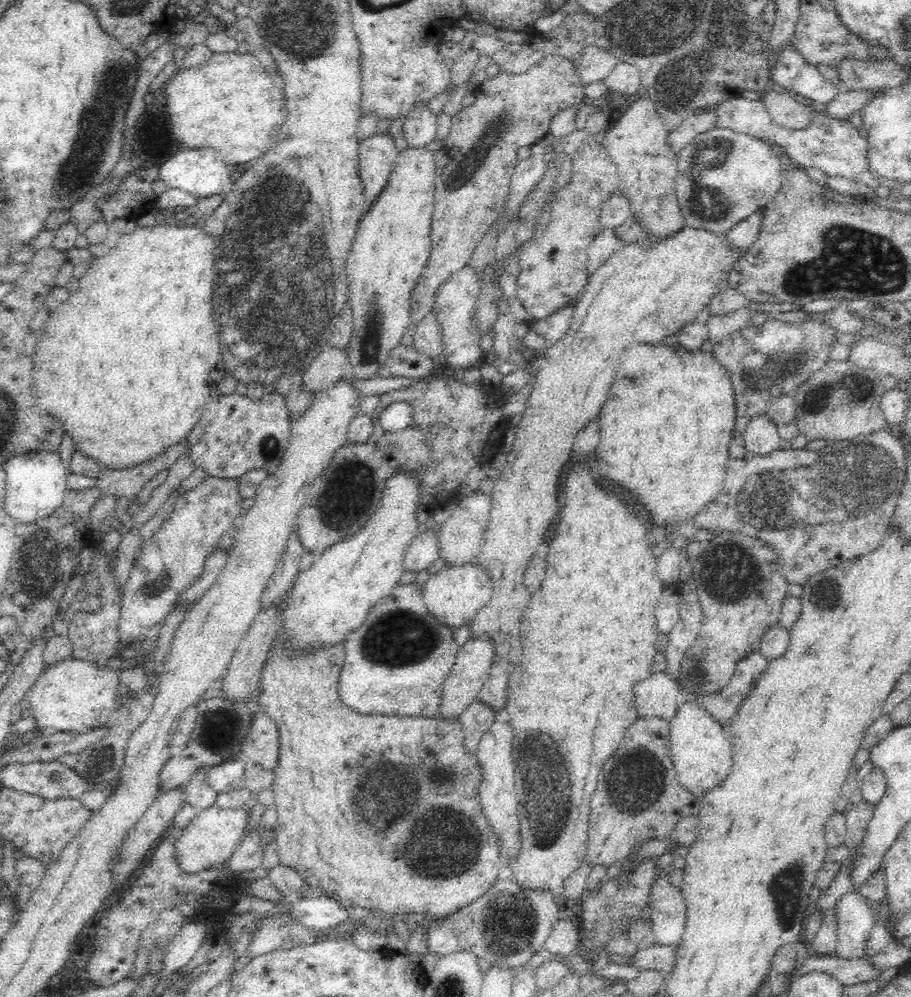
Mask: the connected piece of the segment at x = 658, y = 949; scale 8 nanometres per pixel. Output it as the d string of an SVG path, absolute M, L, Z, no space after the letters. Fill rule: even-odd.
M658 943L638 950L632 956L632 964L636 966L639 971L656 970L664 974L665 977L671 974L676 963L675 948L671 946L662 946Z

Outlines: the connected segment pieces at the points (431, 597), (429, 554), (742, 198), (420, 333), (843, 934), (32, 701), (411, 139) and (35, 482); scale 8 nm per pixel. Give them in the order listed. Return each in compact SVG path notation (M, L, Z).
M466 563L463 565L446 564L423 584L422 596L430 614L442 625L450 629L458 629L461 626L469 625L478 611L488 604L494 587L490 582L490 573L480 567L478 563Z
M426 530L418 533L407 549L404 570L418 573L427 569L438 558L440 558L440 550L436 530Z
M714 127L701 132L677 156L674 188L686 224L726 234L735 224L764 208L782 184L780 157L766 141L732 129Z
M433 310L411 329L413 331L413 349L416 352L432 359L442 354L442 349L444 349L442 331Z
M848 891L834 905L837 918L837 946L833 955L844 959L862 959L865 944L876 922L877 908L860 893Z
M72 656L45 666L34 686L26 693L24 704L30 708L30 714L36 720L38 728L42 730L58 732L88 732L92 728L100 728L111 723L117 714L116 701L118 696L118 684L121 683L119 671L106 667L100 667L89 660L76 659Z
M426 103L414 105L407 114L402 128L402 136L408 148L420 148L436 139L437 115L430 111Z
M36 451L9 458L1 469L6 472L5 512L17 523L32 524L54 514L67 494L67 472L58 451Z

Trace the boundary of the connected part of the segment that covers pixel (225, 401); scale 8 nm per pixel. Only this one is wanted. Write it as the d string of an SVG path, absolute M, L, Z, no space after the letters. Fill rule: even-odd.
M236 391L228 396L218 396L204 405L202 416L194 428L186 435L189 444L186 456L194 464L205 471L208 477L236 478L254 469L265 470L269 475L274 474L284 458L291 435L291 419L286 399L277 392L265 394L255 401Z

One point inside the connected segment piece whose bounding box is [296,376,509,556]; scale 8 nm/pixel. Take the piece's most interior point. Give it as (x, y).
(455, 426)

